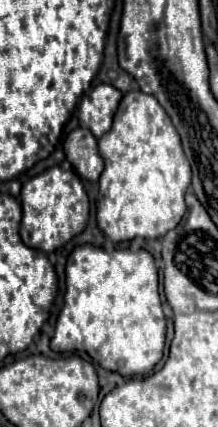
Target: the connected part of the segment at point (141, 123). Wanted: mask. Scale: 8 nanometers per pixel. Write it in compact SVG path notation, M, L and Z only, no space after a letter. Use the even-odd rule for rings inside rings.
M129 91L123 95L113 119L113 127L99 139L99 153L105 161L105 171L99 179L101 189L97 201L97 223L113 243L131 241L135 237L159 239L179 225L187 209L183 197L191 183L191 167L185 159L181 139L169 115L153 95L141 91Z

